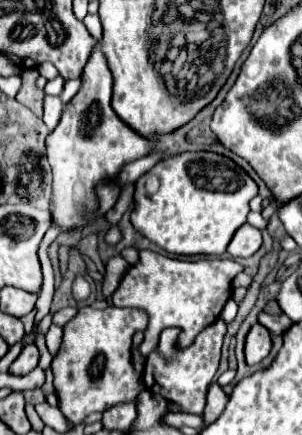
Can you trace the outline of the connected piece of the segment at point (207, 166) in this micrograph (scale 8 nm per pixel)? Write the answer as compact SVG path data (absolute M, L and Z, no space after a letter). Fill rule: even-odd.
M184 152L176 154L172 158L160 160L150 172L146 172L142 178L136 182L134 190L134 202L136 208L130 216L132 226L136 232L146 236L150 242L160 246L162 250L170 254L180 254L180 256L194 256L194 254L208 254L208 256L218 256L226 252L228 242L232 240L232 234L246 222L246 216L250 212L248 202L258 194L258 186L254 180L238 168L230 158L212 154L212 152ZM156 176L160 186L156 192L146 190L146 182Z

